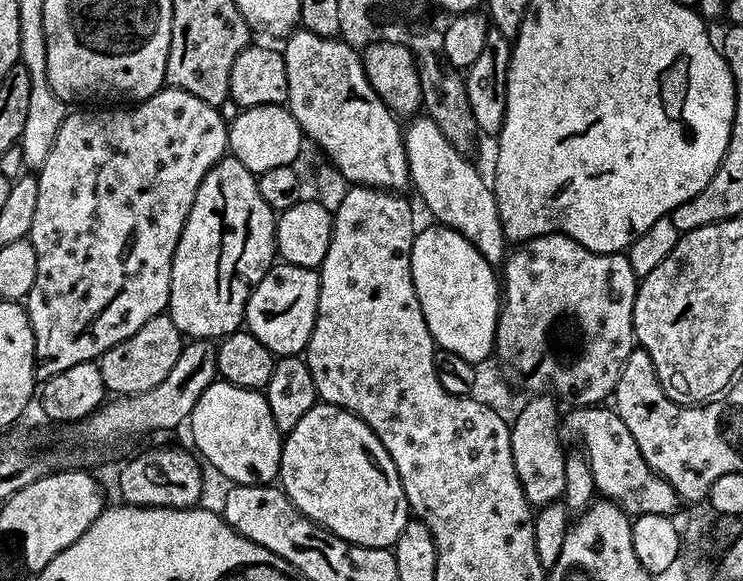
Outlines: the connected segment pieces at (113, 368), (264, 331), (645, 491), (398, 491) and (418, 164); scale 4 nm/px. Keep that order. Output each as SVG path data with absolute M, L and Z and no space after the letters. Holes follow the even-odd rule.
M161 314L150 318L150 322L130 334L130 338L110 346L110 350L98 357L105 389L112 394L135 394L158 386L158 382L162 382L162 378L170 374L174 362L178 362L178 354L185 343L185 337L180 335L178 326L174 326L168 315Z
M283 262L273 263L265 276L256 283L252 297L248 299L244 311L247 331L277 357L303 353L314 330L319 293L320 274L317 269Z
M576 406L573 412L563 417L562 424L572 436L577 436L584 443L583 455L592 468L595 487L607 499L619 502L629 514L662 514L675 513L675 508L682 504L679 492L674 491L668 480L656 475L638 450L634 434L622 422L619 414L608 406Z
M318 402L306 410L298 426L294 426L294 430L283 437L278 480L297 512L327 528L333 536L347 544L361 548L391 549L410 519L408 499L386 446L382 446L367 422L337 404ZM344 479L348 479L348 496L340 500L336 491L343 486Z
M413 119L413 124L403 129L411 187L416 187L421 202L436 219L433 221L462 234L462 238L471 242L488 264L503 265L510 244L504 239L504 227L498 214L493 185L480 177L479 170L468 161L465 153L446 142L446 134L442 134L432 120L418 119Z

